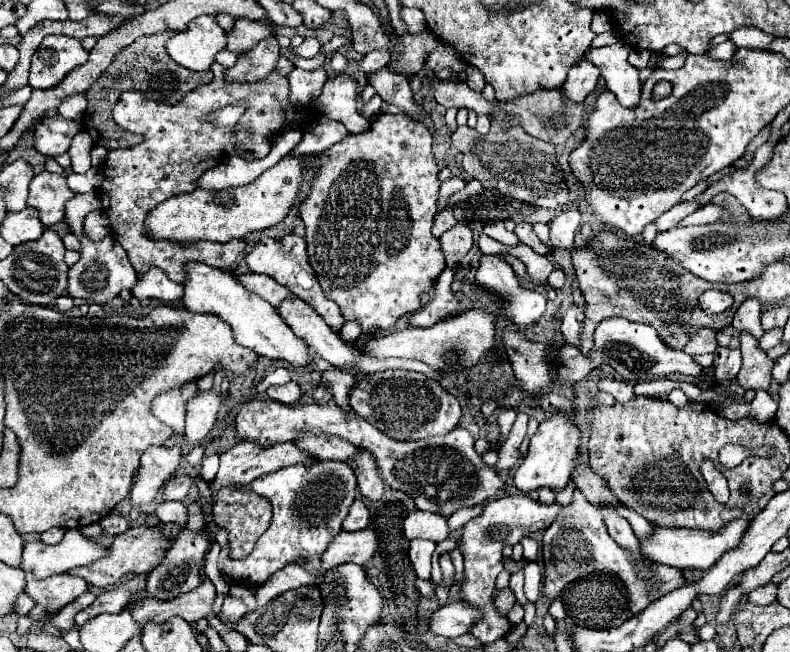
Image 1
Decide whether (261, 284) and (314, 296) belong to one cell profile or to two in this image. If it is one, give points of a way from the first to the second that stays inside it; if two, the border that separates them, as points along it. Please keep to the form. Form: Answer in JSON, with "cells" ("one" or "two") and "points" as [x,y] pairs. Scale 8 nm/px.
{"cells":"two","points":[[252,272],[273,277],[278,283],[288,287],[297,296]]}

